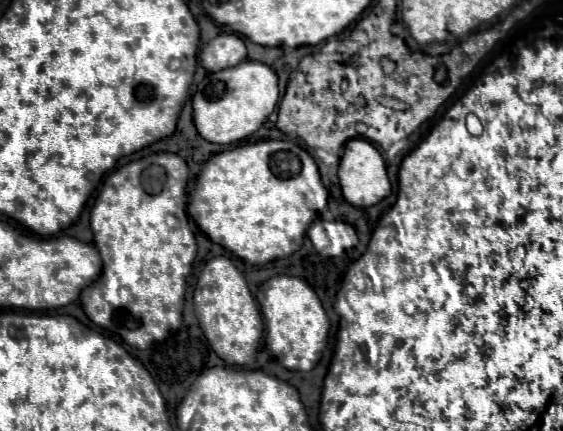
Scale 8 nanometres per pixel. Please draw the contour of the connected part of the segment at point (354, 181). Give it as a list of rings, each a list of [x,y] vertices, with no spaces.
[[[353,138],[345,144],[345,152],[339,162],[339,182],[341,182],[341,190],[343,190],[345,200],[357,208],[375,206],[391,194],[391,184],[387,178],[385,160],[379,154],[379,150],[365,138]]]

